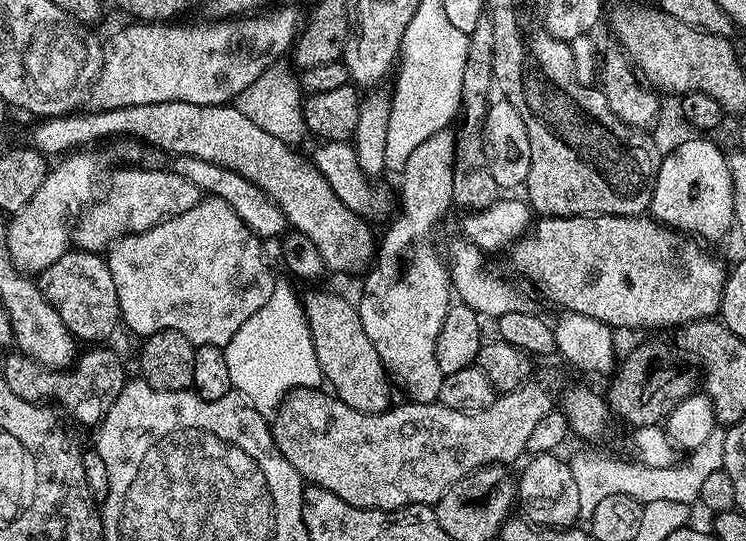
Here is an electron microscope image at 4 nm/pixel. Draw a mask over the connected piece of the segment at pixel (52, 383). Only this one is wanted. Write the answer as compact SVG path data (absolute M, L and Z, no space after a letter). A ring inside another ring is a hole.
M92 346L89 352L81 351L72 367L59 370L42 366L23 352L12 350L4 360L2 375L6 378L6 386L10 386L10 391L18 394L18 398L31 404L47 402L59 406L78 423L98 426L106 418L110 406L114 406L118 394L122 394L126 383L124 364L119 354L104 347L108 346Z

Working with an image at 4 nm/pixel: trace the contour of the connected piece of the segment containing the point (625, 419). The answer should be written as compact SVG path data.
M636 348L621 364L619 361L612 378L612 385L606 391L609 413L615 419L617 416L622 423L630 424L633 429L667 421L674 406L694 392L690 373L679 372L676 368L655 368L652 365L652 352L648 348Z

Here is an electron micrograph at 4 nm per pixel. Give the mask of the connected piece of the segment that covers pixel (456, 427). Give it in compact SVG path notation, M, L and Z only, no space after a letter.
M529 378L525 380L522 386L518 386L518 390L499 393L495 402L490 407L474 412L450 410L445 404L439 402L435 404L403 402L404 404L398 405L397 408L396 405L389 407L386 412L359 412L350 406L340 403L335 395L329 394L327 391L297 388L296 391L289 392L280 401L279 408L276 409L271 417L272 440L276 443L278 451L286 458L286 462L290 462L290 466L294 466L294 470L298 470L301 480L309 485L330 490L330 494L338 494L338 498L342 498L342 502L346 502L350 506L355 508L373 508L379 512L395 512L398 508L408 508L412 504L435 506L442 498L442 494L446 494L446 490L450 490L450 486L454 486L454 482L466 478L471 472L477 472L479 468L487 468L489 464L508 466L511 465L511 460L518 459L522 454L525 455L531 431L538 426L538 422L542 422L542 418L546 418L546 414L550 414L554 410L551 386L544 380L536 379Z

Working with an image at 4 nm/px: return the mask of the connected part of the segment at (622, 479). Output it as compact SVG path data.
M720 426L713 427L710 438L702 442L702 446L691 449L684 461L675 462L664 469L654 469L639 462L632 464L624 460L608 460L594 456L576 456L570 460L574 474L574 482L578 486L578 506L580 515L590 518L594 514L594 506L602 502L602 498L610 498L610 494L626 494L626 498L634 498L638 503L646 505L650 502L682 502L692 506L700 499L700 491L706 478L724 467L724 433Z

